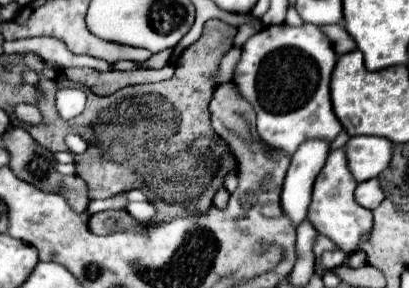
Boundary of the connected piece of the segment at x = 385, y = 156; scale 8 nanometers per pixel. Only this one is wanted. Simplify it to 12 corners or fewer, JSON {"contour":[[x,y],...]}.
{"contour":[[351,137],[345,149],[359,183],[385,171],[393,143]]}

